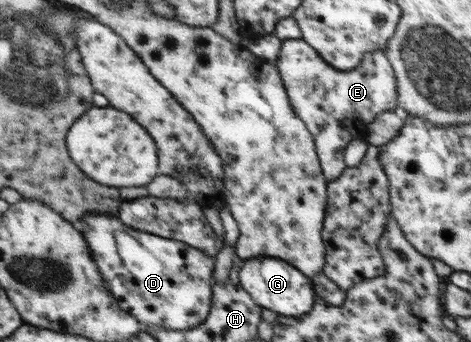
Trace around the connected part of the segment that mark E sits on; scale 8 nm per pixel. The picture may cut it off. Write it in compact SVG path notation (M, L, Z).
M292 38L281 41L274 64L278 67L279 76L286 87L292 108L314 138L315 153L319 155L324 178L328 178L328 182L336 180L336 177L346 169L343 152L348 143L358 138L366 140L368 125L372 124L380 112L396 111L395 101L398 100L398 88L396 88L396 77L390 62L382 50L376 50L364 55L362 63L354 69L337 70L334 66L328 65L307 42L300 38Z

